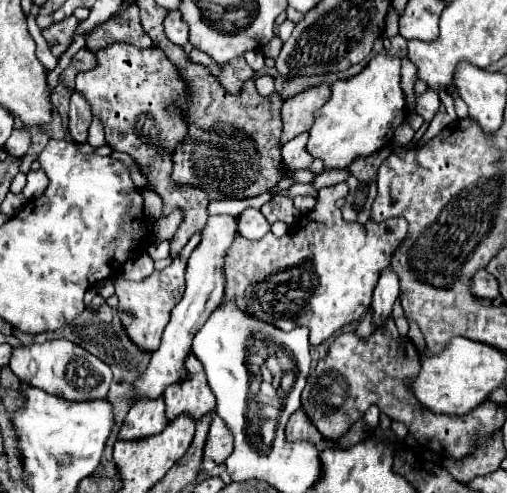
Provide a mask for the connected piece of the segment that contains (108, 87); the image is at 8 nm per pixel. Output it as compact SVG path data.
M114 43L100 49L96 57L96 69L76 75L76 91L86 97L92 115L102 121L106 143L114 151L128 153L140 165L152 191L162 197L162 217L168 217L174 209L182 211L182 223L170 239L170 257L176 259L188 239L206 225L210 203L210 197L204 191L194 191L194 187L178 187L170 179L172 153L188 135L186 119L178 113L172 113L170 105L176 103L186 107L190 103L186 83L178 75L176 65L158 47L138 49L128 43Z

